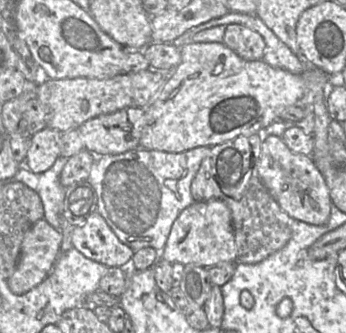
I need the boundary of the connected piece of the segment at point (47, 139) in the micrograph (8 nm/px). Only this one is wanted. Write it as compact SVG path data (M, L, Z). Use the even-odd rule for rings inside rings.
M47 126L32 135L24 165L33 173L43 173L51 168L60 156L61 134Z

